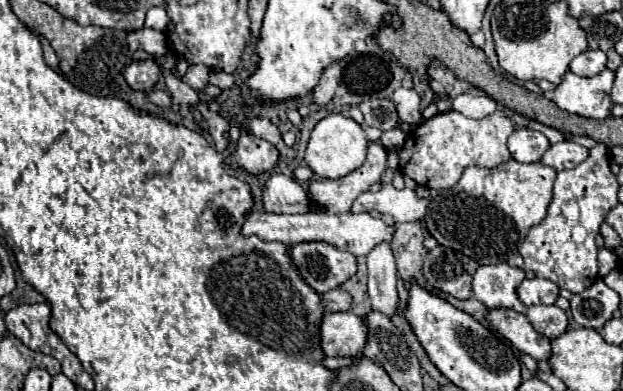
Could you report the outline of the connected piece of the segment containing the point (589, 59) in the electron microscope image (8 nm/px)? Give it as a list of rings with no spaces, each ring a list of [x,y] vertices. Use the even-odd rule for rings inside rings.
[[[586,50],[570,62],[570,72],[578,76],[596,76],[606,68],[606,54],[602,50]]]

